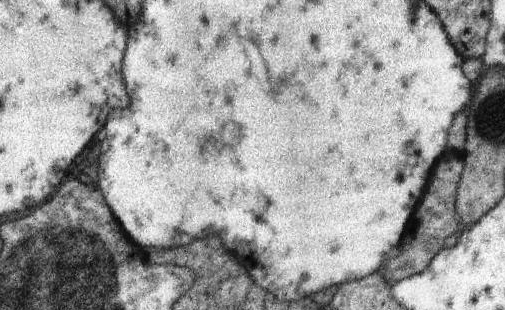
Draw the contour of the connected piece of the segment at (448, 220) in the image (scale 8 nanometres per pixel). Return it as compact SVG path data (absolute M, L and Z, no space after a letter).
M455 151L447 153L447 157L439 161L439 169L435 169L435 181L431 181L431 189L427 189L427 195L423 197L423 205L419 205L419 213L415 213L411 221L411 229L407 229L407 239L399 244L399 255L388 261L387 269L383 270L383 275L389 283L414 276L429 267L434 257L445 247L445 239L455 235L459 225L458 211L455 211L455 195L463 171L465 171L465 161L463 156Z

